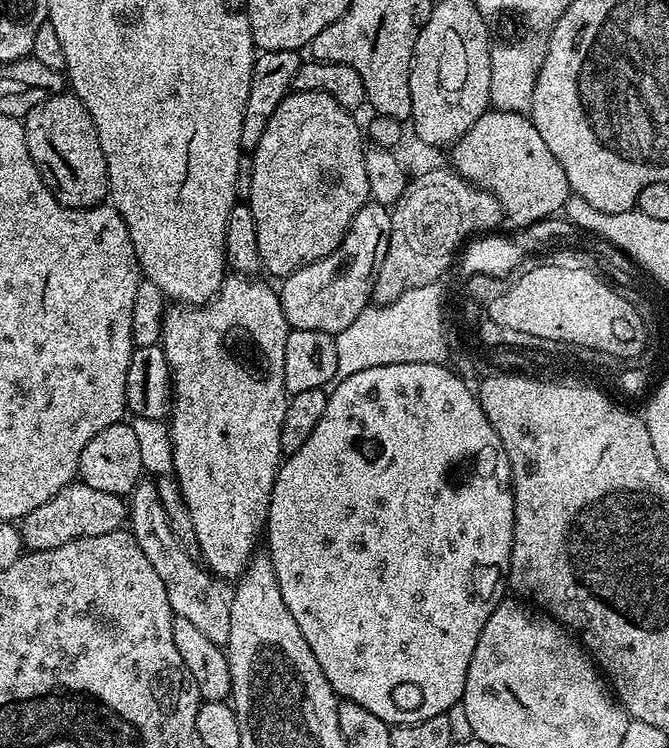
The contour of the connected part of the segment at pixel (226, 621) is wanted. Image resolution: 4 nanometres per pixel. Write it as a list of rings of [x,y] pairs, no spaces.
[[[141,479],[132,489],[126,503],[127,527],[138,542],[138,546],[142,546],[142,554],[146,554],[146,562],[150,562],[158,578],[162,578],[162,586],[166,586],[166,598],[170,598],[173,613],[186,618],[186,622],[194,622],[194,627],[202,630],[202,634],[206,634],[210,642],[221,646],[227,645],[230,638],[230,606],[233,589],[225,581],[213,576],[195,555],[192,557],[180,545],[183,544],[181,537],[176,536],[174,530],[170,530],[170,518],[166,518],[162,498],[158,498],[158,490],[151,479]]]

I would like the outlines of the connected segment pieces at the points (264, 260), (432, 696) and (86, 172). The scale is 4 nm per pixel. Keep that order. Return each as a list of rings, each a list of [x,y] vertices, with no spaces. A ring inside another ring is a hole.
[[[291,91],[285,100],[278,102],[278,110],[270,114],[270,122],[266,122],[266,130],[262,133],[262,139],[250,154],[252,177],[250,178],[250,194],[246,201],[248,209],[254,214],[254,222],[258,226],[258,254],[261,269],[265,273],[268,271],[272,276],[283,278],[307,264],[326,258],[342,242],[350,222],[354,222],[354,214],[358,214],[358,210],[362,210],[362,206],[369,203],[370,182],[366,182],[366,162],[364,161],[366,140],[362,135],[361,125],[360,128],[356,125],[356,118],[353,113],[338,106],[338,102],[334,102],[334,98],[330,98],[330,94],[325,92]]]
[[[398,362],[390,366],[370,366],[370,370],[358,370],[358,374],[350,374],[350,378],[340,380],[328,392],[322,422],[314,426],[314,434],[306,438],[306,446],[280,465],[268,507],[267,534],[266,555],[272,560],[286,610],[294,614],[294,622],[298,622],[302,638],[306,638],[310,650],[314,650],[314,658],[318,658],[318,666],[322,666],[326,682],[330,682],[340,700],[366,706],[370,714],[378,714],[378,718],[390,726],[413,724],[445,715],[452,706],[463,701],[466,670],[470,670],[470,658],[474,658],[478,634],[482,634],[486,618],[494,614],[506,596],[514,534],[514,494],[506,450],[482,410],[479,395],[468,389],[462,377],[455,376],[444,364]],[[468,456],[472,456],[468,476],[464,476],[464,480],[448,480],[448,468],[464,464]]]
[[[61,94],[38,102],[22,117],[26,146],[45,186],[71,208],[94,208],[109,199],[108,171],[98,134],[86,106],[75,94]]]

